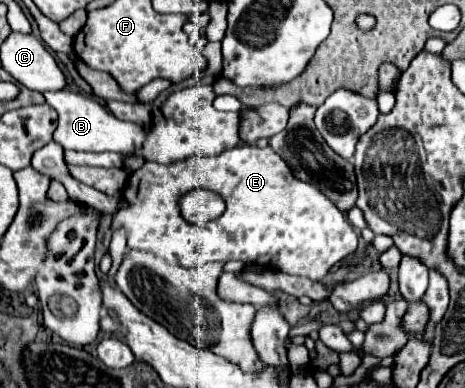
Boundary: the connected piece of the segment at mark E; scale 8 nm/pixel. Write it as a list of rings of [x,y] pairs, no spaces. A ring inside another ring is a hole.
[[[236,145],[234,149],[228,149],[218,157],[190,157],[190,161],[182,161],[182,165],[158,165],[146,161],[140,171],[136,169],[128,177],[122,199],[126,201],[126,207],[114,213],[112,231],[126,231],[128,249],[150,251],[172,265],[194,267],[206,261],[238,259],[246,265],[260,265],[320,281],[332,265],[354,253],[360,243],[358,233],[354,233],[354,227],[348,223],[344,213],[334,209],[334,203],[330,203],[326,195],[318,193],[314,185],[298,181],[272,147],[260,149],[256,145]],[[196,187],[218,193],[226,203],[226,211],[212,221],[218,227],[214,235],[208,235],[208,223],[194,225],[180,215],[180,199]]]

